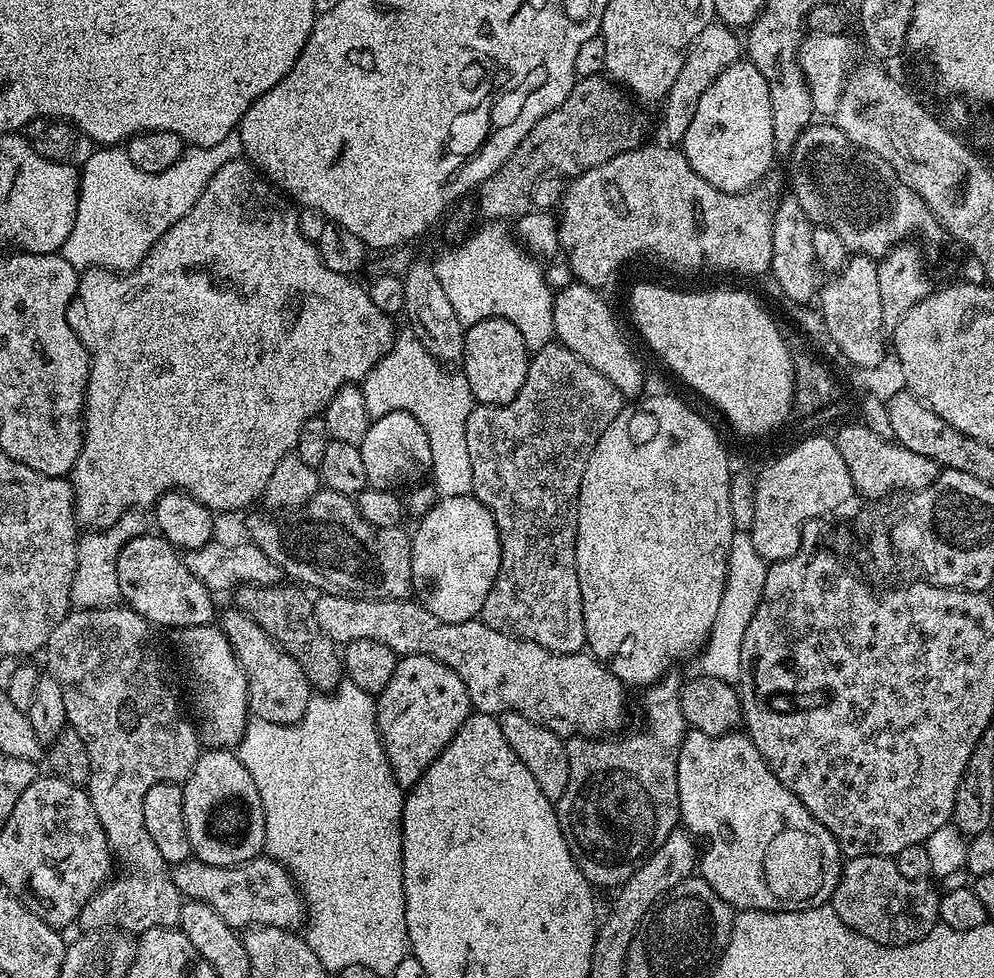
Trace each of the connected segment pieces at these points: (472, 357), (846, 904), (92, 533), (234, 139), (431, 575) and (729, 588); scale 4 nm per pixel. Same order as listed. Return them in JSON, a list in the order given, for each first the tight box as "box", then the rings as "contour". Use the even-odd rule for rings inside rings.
[{"box":[462,318,530,404],"contour":[[[486,318],[477,324],[467,325],[464,334],[464,358],[462,371],[466,382],[470,382],[472,398],[476,404],[505,404],[510,402],[522,390],[522,382],[526,382],[530,349],[522,338],[522,333],[514,322],[506,322],[506,318]]]},{"box":[831,856,941,946],"contour":[[[854,856],[843,861],[840,869],[840,881],[831,898],[834,914],[850,926],[862,938],[870,938],[870,942],[878,942],[882,946],[906,946],[926,938],[930,930],[936,927],[940,918],[941,893],[936,892],[932,882],[906,878],[898,870],[895,859],[886,856]]]},{"box":[72,510,150,608],"contour":[[[133,510],[122,514],[109,528],[88,530],[79,537],[77,570],[72,583],[72,604],[76,608],[110,608],[121,599],[118,586],[118,558],[124,544],[135,536],[145,535],[150,528],[143,511]]]},{"box":[62,131,242,272],"contour":[[[239,131],[231,132],[222,142],[214,142],[214,146],[185,147],[182,158],[170,166],[170,170],[162,170],[162,174],[146,174],[146,170],[138,170],[134,162],[130,162],[130,154],[120,146],[100,146],[90,154],[79,169],[80,193],[78,194],[78,214],[74,214],[74,230],[70,230],[70,238],[66,238],[62,255],[70,266],[77,270],[85,268],[104,268],[108,272],[131,272],[146,258],[146,254],[202,198],[202,190],[226,166],[226,162],[241,159],[242,142]]]},{"box":[411,495,500,624],"contour":[[[473,495],[458,498],[440,496],[436,505],[419,517],[417,524],[420,525],[416,532],[411,533],[412,578],[416,582],[428,580],[428,597],[422,600],[424,607],[434,614],[434,618],[442,618],[442,622],[447,624],[477,619],[500,569],[500,531],[490,510]]]},{"box":[698,531,769,685],"contour":[[[737,531],[730,542],[726,582],[722,590],[722,602],[718,602],[718,615],[714,617],[714,626],[710,626],[708,641],[699,653],[698,661],[703,675],[718,678],[722,682],[735,685],[742,670],[742,638],[746,634],[746,626],[750,626],[750,618],[754,618],[754,610],[758,610],[758,602],[762,602],[762,590],[766,586],[766,574],[769,561],[754,550],[754,542],[748,532]]]}]

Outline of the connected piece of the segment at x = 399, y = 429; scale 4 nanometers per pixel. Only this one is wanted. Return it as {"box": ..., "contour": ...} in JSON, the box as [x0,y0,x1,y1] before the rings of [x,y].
{"box":[359,411,433,491],"contour":[[[391,411],[390,414],[373,420],[359,446],[362,462],[365,463],[367,482],[372,488],[391,491],[402,484],[415,483],[414,480],[424,474],[426,476],[432,468],[433,454],[426,430],[412,414],[405,411]]]}

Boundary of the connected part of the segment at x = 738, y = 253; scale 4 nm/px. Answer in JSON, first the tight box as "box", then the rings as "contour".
{"box":[558,142,773,289],"contour":[[[648,142],[618,154],[610,162],[586,170],[565,187],[564,199],[558,208],[559,247],[576,275],[573,277],[589,288],[603,289],[603,284],[610,283],[612,275],[627,260],[643,252],[680,268],[721,268],[744,276],[760,276],[763,272],[765,275],[772,267],[773,197],[761,190],[718,190],[692,169],[679,147],[659,143]]]}

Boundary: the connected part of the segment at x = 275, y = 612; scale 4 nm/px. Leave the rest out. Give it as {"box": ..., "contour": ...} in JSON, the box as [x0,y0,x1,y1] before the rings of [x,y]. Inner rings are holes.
{"box":[234,582,346,690],"contour":[[[292,582],[266,586],[242,584],[234,592],[235,607],[254,618],[254,622],[258,622],[258,626],[262,626],[262,630],[266,630],[266,634],[270,634],[270,638],[274,638],[274,642],[278,642],[278,646],[282,646],[294,658],[294,662],[302,666],[302,674],[306,674],[313,689],[335,690],[346,676],[342,652],[336,641],[322,630],[316,617],[313,597],[310,598],[307,594],[309,595],[303,587]]]}

